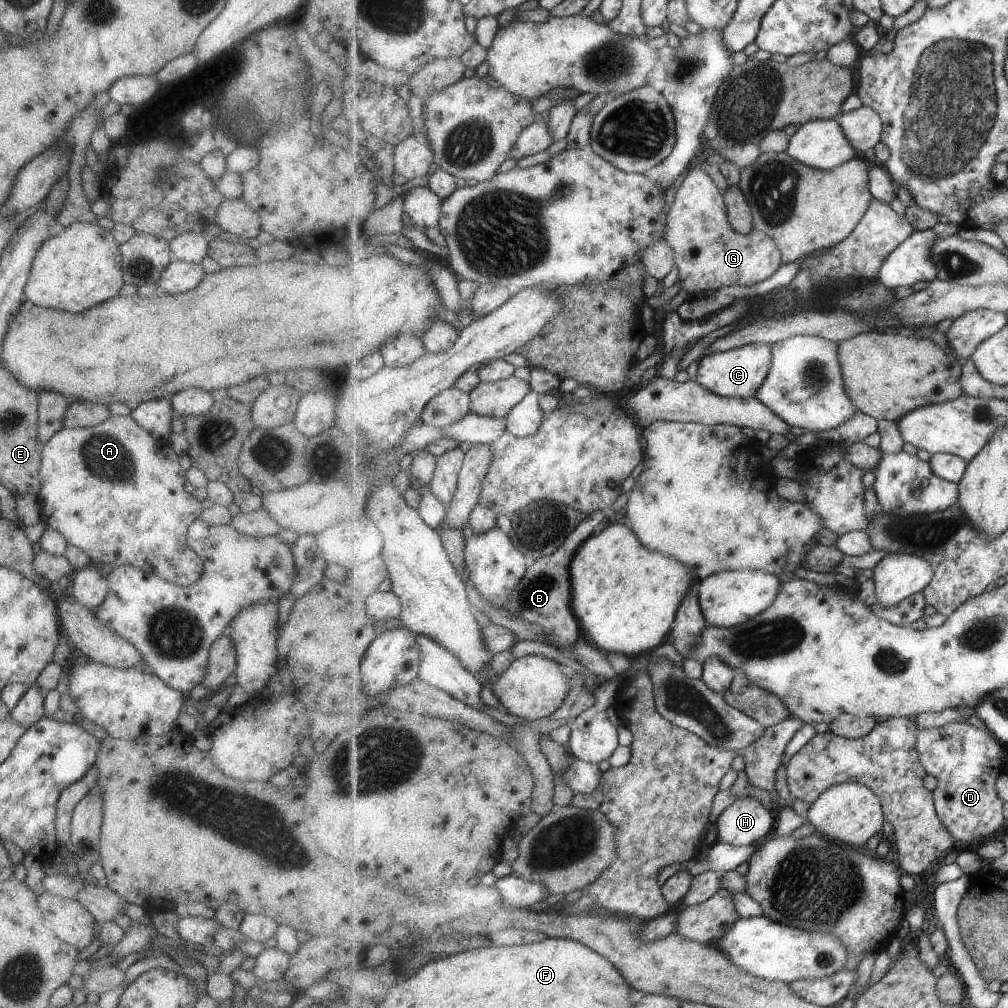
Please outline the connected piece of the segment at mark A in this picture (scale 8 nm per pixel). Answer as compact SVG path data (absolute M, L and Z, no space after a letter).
M111 414L104 422L98 423L96 426L62 428L42 447L39 470L41 487L36 495L41 504L42 521L48 527L62 533L68 544L73 544L76 548L82 548L89 558L93 562L98 562L98 564L110 564L113 567L130 565L178 586L194 584L200 578L203 571L203 560L194 552L193 548L190 548L187 541L187 532L189 526L200 517L203 508L201 502L184 489L184 483L187 481L186 471L178 463L180 457L174 452L169 441L154 438L154 435L144 430L131 415Z

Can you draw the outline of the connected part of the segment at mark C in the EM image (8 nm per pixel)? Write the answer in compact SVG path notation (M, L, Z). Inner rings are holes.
M752 343L723 353L706 356L701 362L698 382L711 391L732 398L756 397L773 369L774 345Z

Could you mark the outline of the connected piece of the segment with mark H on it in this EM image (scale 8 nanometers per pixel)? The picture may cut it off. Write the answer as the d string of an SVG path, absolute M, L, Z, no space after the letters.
M742 797L722 812L717 825L719 840L734 846L750 846L774 832L774 814L756 797Z

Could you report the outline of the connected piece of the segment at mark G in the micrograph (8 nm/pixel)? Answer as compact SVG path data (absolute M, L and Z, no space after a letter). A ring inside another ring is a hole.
M694 169L686 175L678 188L676 199L669 216L669 232L666 240L676 249L677 266L681 270L683 288L692 297L701 292L713 292L724 286L754 286L764 280L772 280L772 276L782 268L783 252L777 240L765 232L754 230L744 234L733 228L729 219L729 206L724 191L714 178L701 169Z

